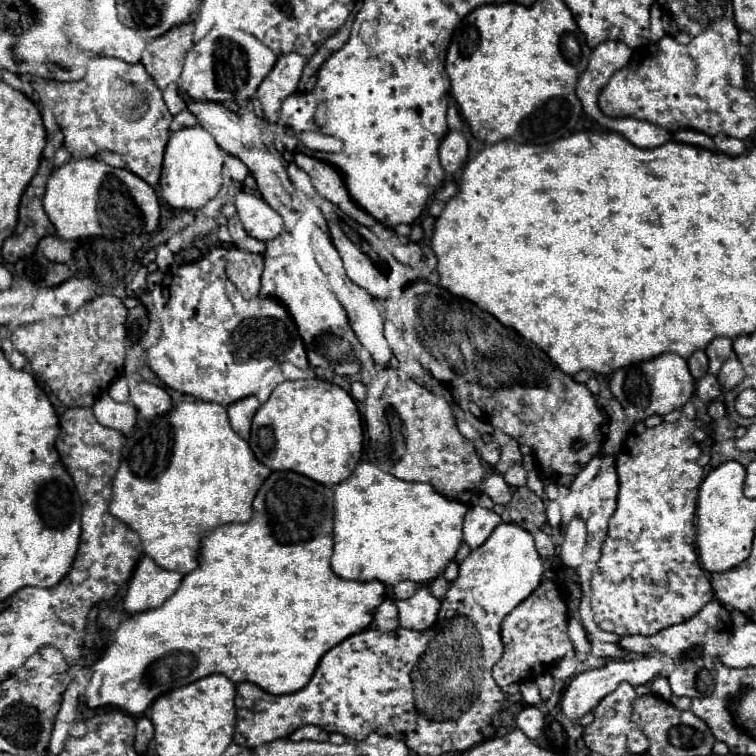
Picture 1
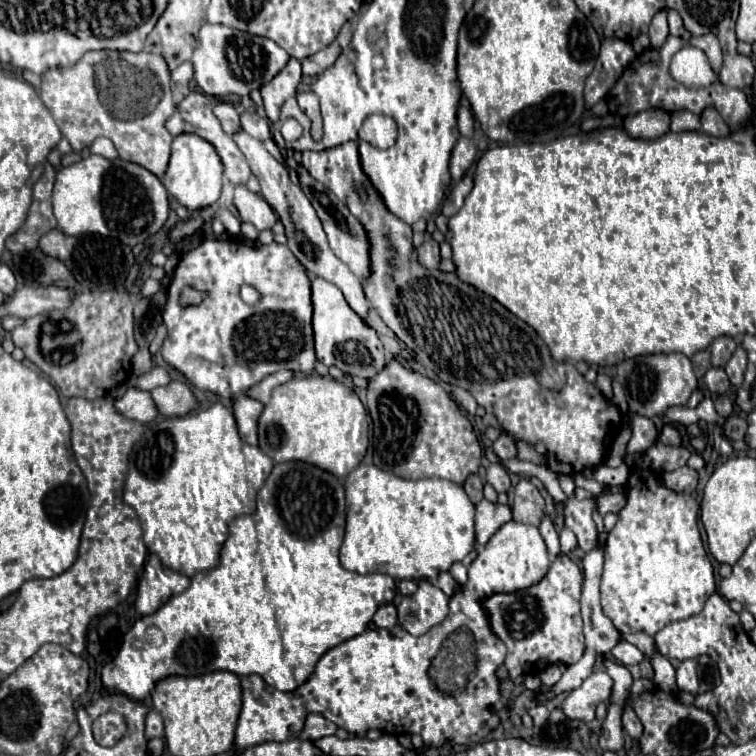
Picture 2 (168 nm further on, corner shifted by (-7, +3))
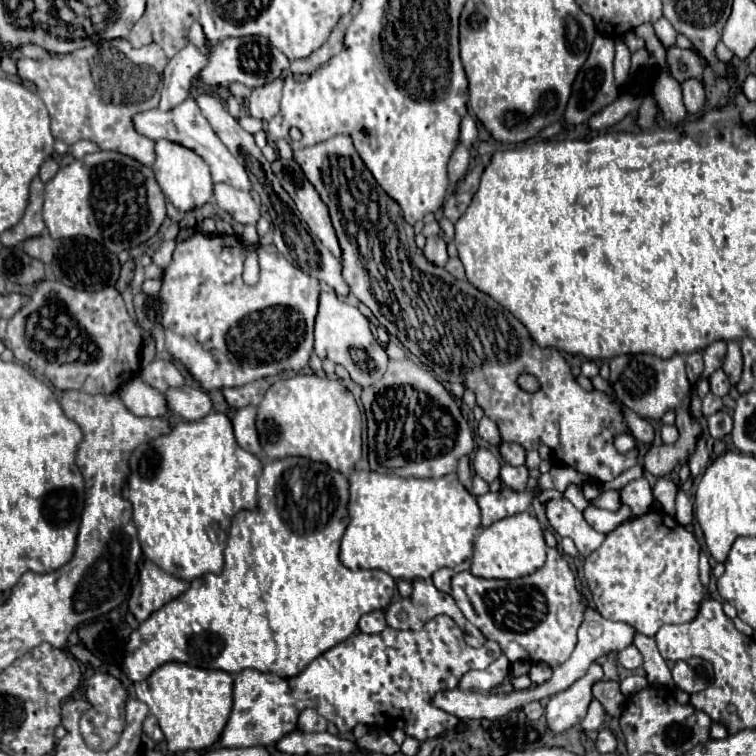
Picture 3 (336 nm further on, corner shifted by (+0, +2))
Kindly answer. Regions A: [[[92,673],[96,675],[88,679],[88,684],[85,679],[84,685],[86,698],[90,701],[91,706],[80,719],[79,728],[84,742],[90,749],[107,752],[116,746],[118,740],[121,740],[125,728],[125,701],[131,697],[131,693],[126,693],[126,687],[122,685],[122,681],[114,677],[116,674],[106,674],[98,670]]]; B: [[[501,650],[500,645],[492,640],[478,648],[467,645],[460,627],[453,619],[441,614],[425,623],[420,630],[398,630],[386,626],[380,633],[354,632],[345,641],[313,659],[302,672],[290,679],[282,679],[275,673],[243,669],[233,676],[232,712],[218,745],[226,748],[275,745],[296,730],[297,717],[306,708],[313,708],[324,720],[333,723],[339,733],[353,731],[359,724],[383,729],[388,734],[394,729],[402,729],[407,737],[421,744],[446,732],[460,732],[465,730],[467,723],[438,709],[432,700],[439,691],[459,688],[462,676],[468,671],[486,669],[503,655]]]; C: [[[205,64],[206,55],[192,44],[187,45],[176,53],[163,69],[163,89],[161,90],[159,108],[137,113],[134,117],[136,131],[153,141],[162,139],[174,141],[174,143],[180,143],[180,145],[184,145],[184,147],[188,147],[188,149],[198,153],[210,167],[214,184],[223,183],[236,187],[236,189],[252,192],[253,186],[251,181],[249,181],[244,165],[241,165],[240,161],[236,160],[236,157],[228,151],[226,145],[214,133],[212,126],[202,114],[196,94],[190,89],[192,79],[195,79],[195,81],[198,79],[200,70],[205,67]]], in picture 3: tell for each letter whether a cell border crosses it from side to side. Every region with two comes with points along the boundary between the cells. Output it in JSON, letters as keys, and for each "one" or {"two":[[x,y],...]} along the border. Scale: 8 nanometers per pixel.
{"A":"one","B":"one","C":{"two":[[192,93],[168,110],[159,109]]}}

